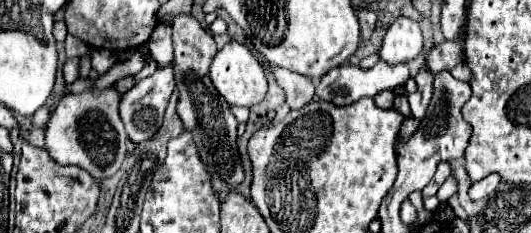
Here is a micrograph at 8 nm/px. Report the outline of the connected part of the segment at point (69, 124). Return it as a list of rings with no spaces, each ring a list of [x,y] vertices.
[[[105,88],[99,94],[67,94],[59,100],[45,132],[45,148],[51,158],[63,166],[79,166],[87,170],[95,180],[111,178],[125,158],[125,126],[119,116],[121,94],[113,88]]]

